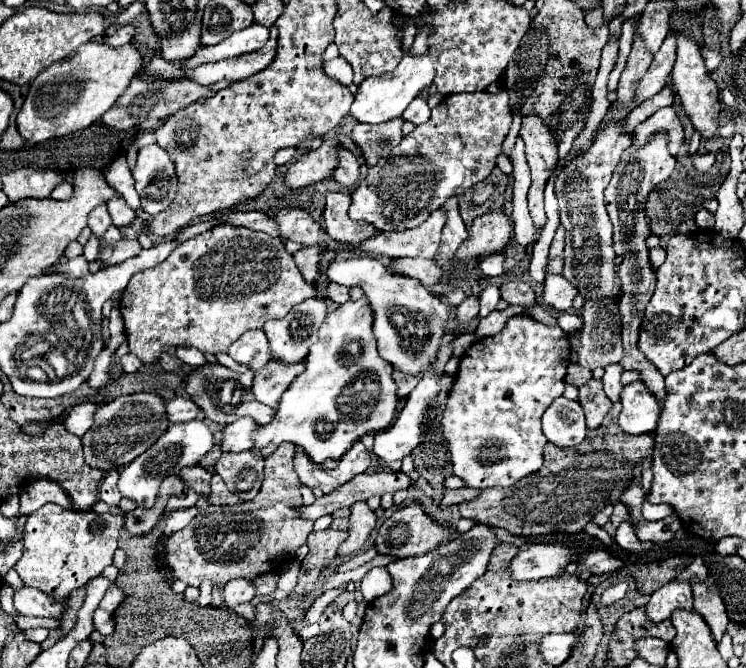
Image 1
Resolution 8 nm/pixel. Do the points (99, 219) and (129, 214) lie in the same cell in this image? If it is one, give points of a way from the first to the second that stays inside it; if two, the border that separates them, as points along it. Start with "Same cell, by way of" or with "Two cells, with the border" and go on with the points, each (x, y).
Two cells, with the border (105, 203), (109, 215), (111, 216), (111, 225)

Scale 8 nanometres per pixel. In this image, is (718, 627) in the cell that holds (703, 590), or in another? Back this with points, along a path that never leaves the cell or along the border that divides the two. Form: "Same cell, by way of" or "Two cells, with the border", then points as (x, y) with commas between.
Same cell, by way of (708, 609)

